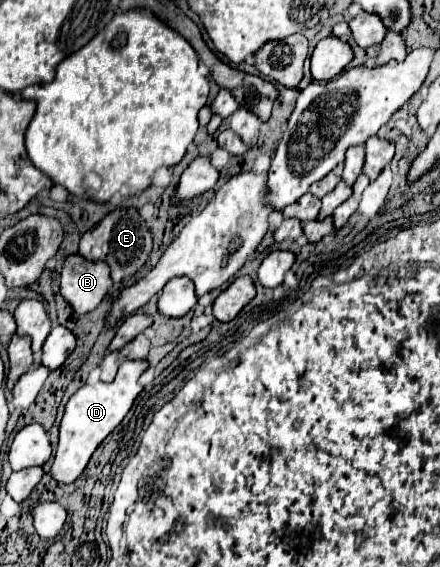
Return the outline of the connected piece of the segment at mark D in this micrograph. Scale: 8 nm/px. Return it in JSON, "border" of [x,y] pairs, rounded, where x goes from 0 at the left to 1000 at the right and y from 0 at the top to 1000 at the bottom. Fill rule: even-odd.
{"border":[[[336,635],[286,638],[273,646],[259,674],[191,677],[159,698],[159,705],[150,713],[150,727],[136,744],[136,780],[132,780],[123,818],[114,829],[114,836],[127,850],[155,854],[155,850],[168,850],[186,836],[205,804],[223,790],[223,783],[282,741],[282,734],[300,720],[309,698],[323,691],[323,677],[314,674],[314,667],[332,656],[332,649],[336,649]]]}

